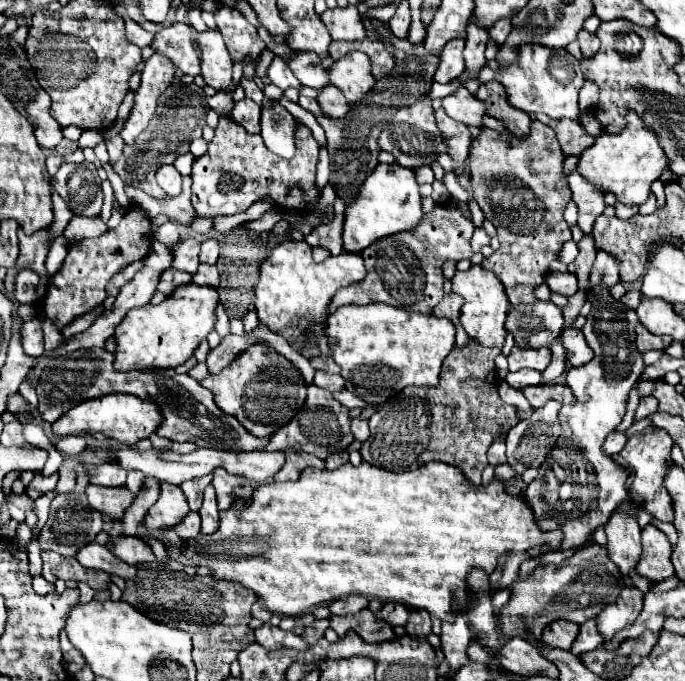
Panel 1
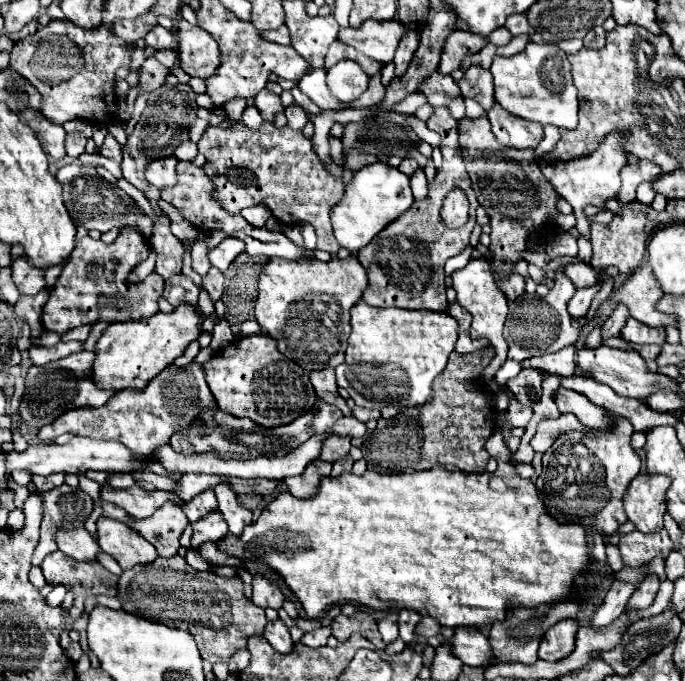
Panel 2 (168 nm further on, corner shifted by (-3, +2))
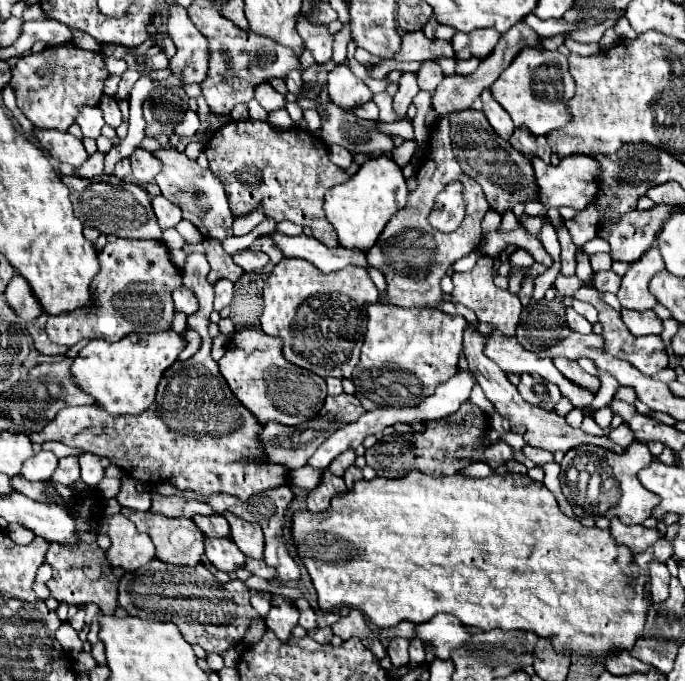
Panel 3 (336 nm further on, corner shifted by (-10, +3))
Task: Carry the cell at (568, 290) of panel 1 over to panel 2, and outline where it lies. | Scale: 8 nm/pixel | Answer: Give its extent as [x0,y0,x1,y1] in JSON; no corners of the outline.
[565,262,599,288]

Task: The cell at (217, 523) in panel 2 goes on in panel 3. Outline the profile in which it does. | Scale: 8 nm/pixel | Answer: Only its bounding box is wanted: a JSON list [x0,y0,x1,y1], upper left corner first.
[204,537,246,573]

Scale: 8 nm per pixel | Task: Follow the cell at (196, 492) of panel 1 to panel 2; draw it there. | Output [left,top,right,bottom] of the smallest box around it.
[183,488,217,522]

